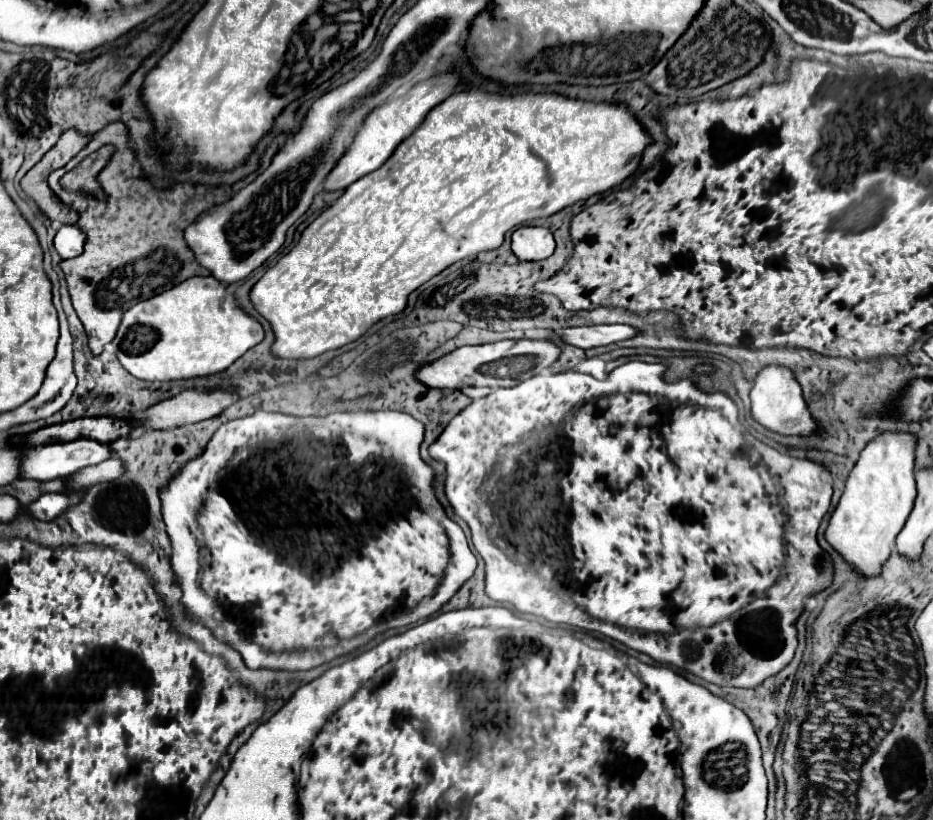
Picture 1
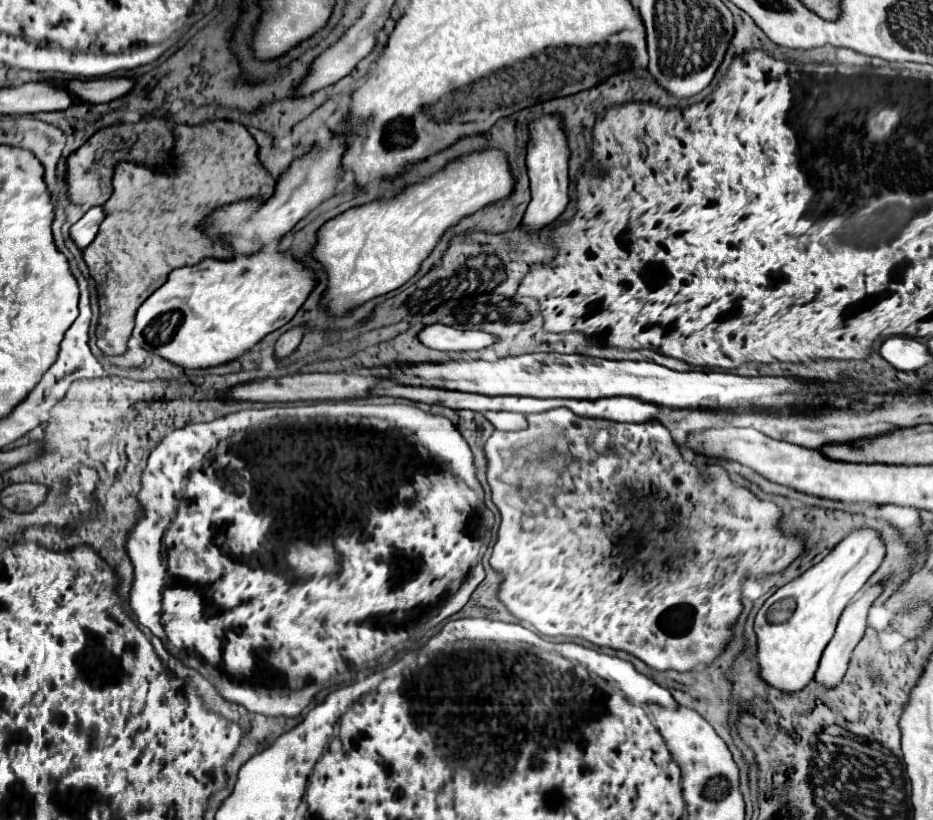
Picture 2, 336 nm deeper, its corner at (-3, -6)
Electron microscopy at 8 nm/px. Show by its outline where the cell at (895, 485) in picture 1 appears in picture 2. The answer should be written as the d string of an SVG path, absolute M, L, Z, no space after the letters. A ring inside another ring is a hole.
M858 529L852 531L840 545L836 545L834 551L826 559L822 559L818 565L802 573L798 579L790 581L788 585L780 587L774 595L770 595L754 619L754 631L756 631L756 663L758 663L758 677L768 685L782 693L798 693L802 691L812 679L818 669L818 661L822 657L824 647L830 643L836 623L846 607L846 603L866 585L870 575L878 569L878 565L884 559L884 543L880 535L872 529Z

